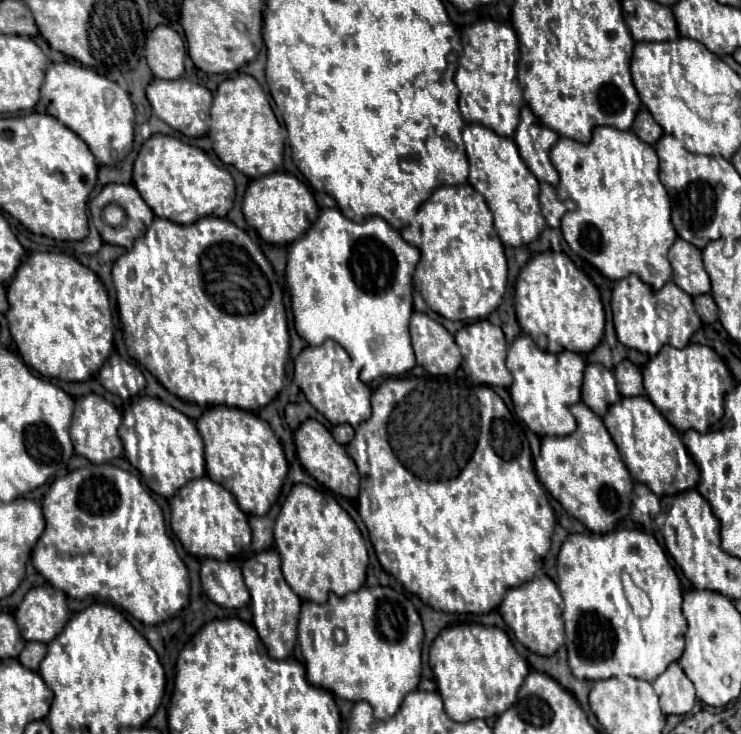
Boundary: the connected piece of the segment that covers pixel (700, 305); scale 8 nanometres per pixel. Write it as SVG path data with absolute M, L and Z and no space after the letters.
M699 294L693 298L695 302L695 308L697 308L697 314L701 316L701 320L705 324L711 324L717 320L717 304L715 300L711 298L711 294Z

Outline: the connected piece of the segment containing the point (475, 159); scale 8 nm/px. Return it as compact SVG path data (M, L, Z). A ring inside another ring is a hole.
M467 124L463 130L463 142L469 158L469 184L485 196L501 242L509 246L533 242L545 228L545 218L539 206L539 180L519 156L513 138L503 138L481 124Z

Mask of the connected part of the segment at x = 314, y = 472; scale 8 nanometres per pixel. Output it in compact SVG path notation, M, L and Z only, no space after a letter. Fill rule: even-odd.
M305 420L294 435L297 458L305 470L323 486L335 494L345 494L345 498L355 500L359 494L359 473L355 462L347 456L345 448L335 442L331 432L317 420Z

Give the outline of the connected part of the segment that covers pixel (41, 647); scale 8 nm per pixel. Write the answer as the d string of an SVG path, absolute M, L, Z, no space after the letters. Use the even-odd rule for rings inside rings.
M27 642L25 648L23 648L23 652L19 654L19 662L25 668L29 668L29 670L37 670L39 668L39 662L45 656L45 652L47 652L47 646L45 644L41 644L41 642Z

